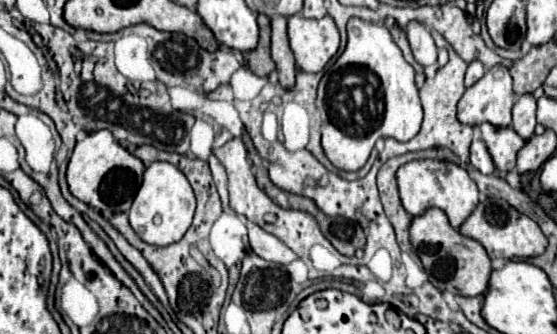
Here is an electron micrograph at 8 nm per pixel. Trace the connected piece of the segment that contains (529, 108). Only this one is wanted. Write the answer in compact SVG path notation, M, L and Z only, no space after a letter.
M524 93L512 107L512 129L522 139L528 139L534 135L534 127L536 127L536 99L532 97L532 93Z

